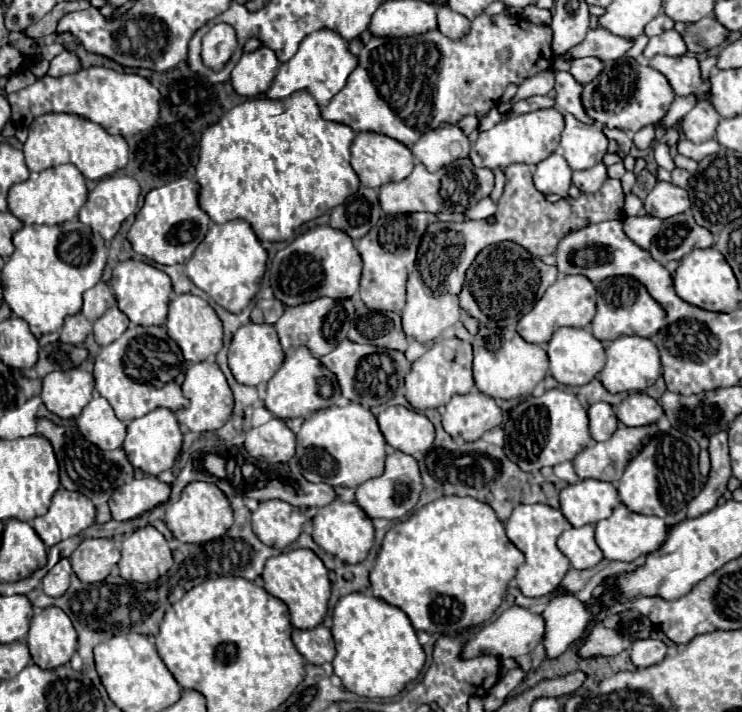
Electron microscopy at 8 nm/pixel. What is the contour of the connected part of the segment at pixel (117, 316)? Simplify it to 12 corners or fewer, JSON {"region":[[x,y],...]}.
{"region":[[109,308],[93,322],[99,346],[115,342],[129,326],[129,318]]}

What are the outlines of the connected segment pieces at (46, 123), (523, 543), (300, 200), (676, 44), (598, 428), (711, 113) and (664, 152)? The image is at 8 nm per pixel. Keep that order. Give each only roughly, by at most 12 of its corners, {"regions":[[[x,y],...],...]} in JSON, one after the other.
{"regions":[[[75,114],[29,126],[31,172],[75,164],[85,180],[129,160],[123,136]],[[519,504],[507,538],[525,554],[523,596],[551,594],[569,570],[569,526],[545,504]],[[307,90],[201,138],[199,206],[261,242],[359,190],[355,132]],[[677,30],[653,36],[643,50],[653,54],[685,56],[687,46]],[[597,402],[589,406],[589,432],[595,442],[617,430],[615,410]],[[701,98],[681,120],[693,142],[711,140],[719,114]],[[661,142],[654,145],[654,157],[661,168],[673,170],[675,162],[669,147]]]}

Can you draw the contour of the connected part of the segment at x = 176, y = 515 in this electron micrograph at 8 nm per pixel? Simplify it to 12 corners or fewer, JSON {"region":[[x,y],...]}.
{"region":[[191,482],[163,520],[179,542],[223,536],[229,500],[209,482]]}

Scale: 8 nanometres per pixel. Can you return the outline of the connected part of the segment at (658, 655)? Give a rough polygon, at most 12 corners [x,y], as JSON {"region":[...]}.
{"region":[[635,640],[631,662],[637,668],[659,664],[667,654],[661,640]]}

